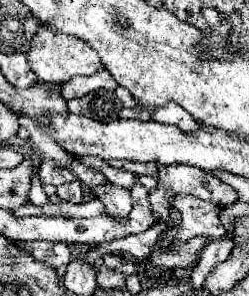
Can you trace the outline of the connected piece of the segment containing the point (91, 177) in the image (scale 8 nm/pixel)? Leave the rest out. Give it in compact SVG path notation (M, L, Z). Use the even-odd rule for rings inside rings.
M71 156L71 164L69 166L73 168L73 174L77 176L77 180L81 180L83 184L87 184L89 188L99 188L101 184L107 182L99 170L85 166L81 160L77 160L73 156Z

